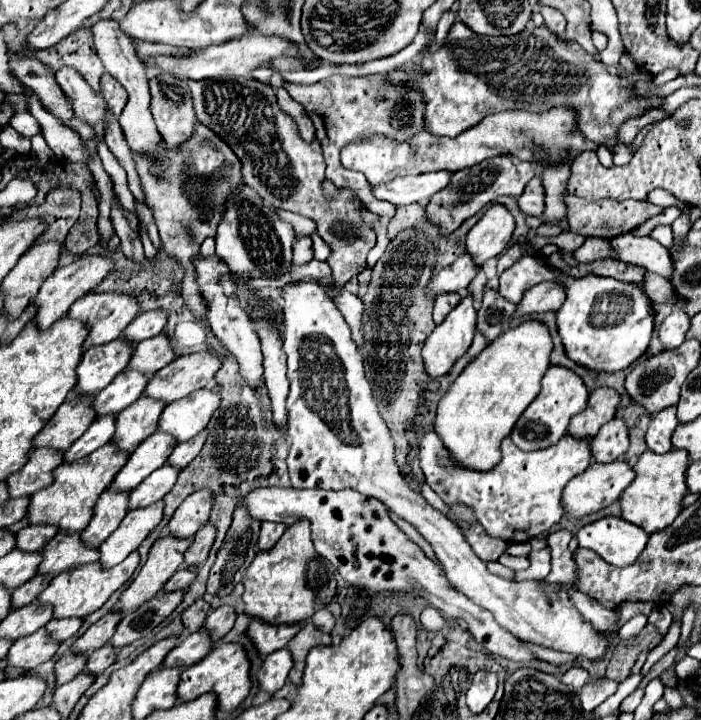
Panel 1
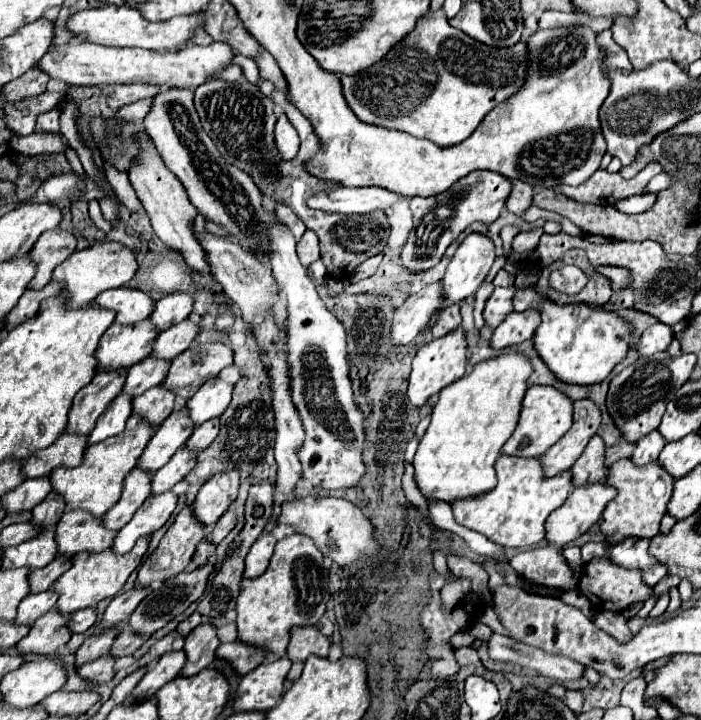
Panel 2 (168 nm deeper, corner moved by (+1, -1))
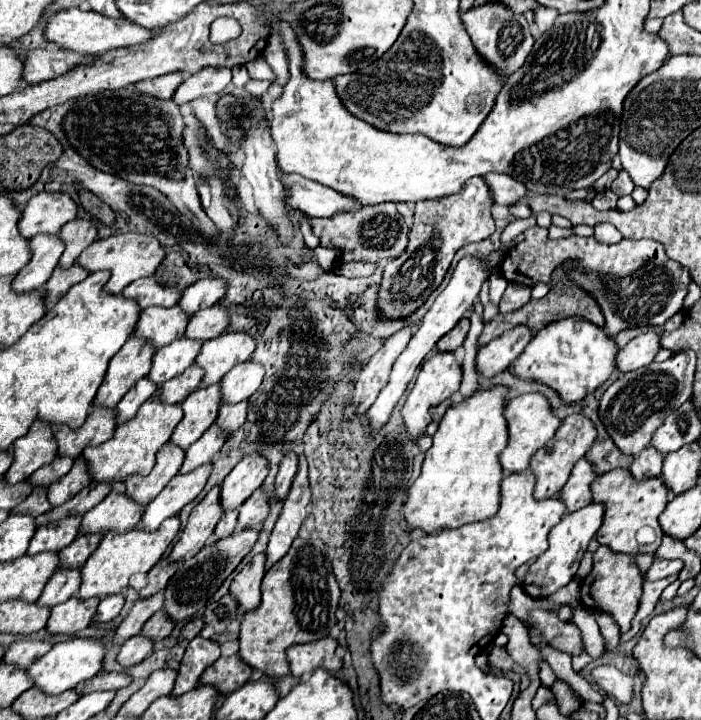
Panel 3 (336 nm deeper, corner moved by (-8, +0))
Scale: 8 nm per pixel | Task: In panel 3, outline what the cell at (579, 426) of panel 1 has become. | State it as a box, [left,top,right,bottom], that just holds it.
[531,414,597,498]

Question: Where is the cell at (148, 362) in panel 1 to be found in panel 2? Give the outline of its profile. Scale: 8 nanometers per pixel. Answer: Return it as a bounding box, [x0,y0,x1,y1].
[152,319,200,359]

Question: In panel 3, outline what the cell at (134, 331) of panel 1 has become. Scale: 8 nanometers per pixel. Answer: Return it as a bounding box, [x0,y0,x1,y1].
[177,278,225,314]

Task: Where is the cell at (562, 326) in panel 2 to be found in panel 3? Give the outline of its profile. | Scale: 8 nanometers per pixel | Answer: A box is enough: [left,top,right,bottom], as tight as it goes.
[511,318,617,402]

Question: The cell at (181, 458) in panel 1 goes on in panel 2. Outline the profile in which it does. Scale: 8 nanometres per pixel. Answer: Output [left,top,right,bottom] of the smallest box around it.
[186,417,220,451]

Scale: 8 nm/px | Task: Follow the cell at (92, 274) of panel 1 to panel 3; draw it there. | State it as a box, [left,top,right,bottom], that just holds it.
[75,232,165,294]

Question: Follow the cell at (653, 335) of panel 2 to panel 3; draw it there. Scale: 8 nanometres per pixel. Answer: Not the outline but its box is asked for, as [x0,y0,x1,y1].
[617,330,659,372]

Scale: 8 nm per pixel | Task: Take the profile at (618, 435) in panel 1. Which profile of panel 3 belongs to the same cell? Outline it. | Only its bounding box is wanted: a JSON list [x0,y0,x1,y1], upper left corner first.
[561,458,599,512]

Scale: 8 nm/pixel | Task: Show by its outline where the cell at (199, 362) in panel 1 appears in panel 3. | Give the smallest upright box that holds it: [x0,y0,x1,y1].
[195,332,255,388]

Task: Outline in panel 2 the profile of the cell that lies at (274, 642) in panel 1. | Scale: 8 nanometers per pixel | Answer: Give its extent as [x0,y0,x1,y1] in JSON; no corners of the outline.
[216,641,266,677]

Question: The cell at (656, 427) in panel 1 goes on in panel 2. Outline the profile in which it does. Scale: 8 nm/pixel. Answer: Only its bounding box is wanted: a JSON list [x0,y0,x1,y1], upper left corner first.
[632,431,664,465]

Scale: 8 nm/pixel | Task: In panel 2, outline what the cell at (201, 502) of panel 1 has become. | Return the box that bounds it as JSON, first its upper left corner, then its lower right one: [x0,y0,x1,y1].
[192,471,240,525]

